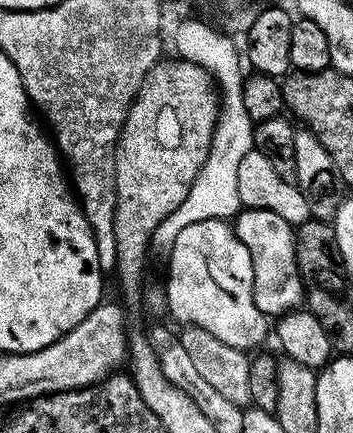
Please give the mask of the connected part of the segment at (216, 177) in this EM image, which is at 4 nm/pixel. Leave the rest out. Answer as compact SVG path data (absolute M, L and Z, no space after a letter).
M184 21L174 33L175 54L188 63L206 69L212 75L220 90L220 114L217 116L215 133L212 134L211 149L202 169L192 182L182 205L170 213L162 225L152 234L152 247L160 254L167 256L172 250L172 243L189 225L197 221L233 218L240 210L238 197L239 163L247 153L254 149L253 133L255 124L246 112L242 100L242 87L245 76L242 55L238 53L235 43L226 35L202 21Z

